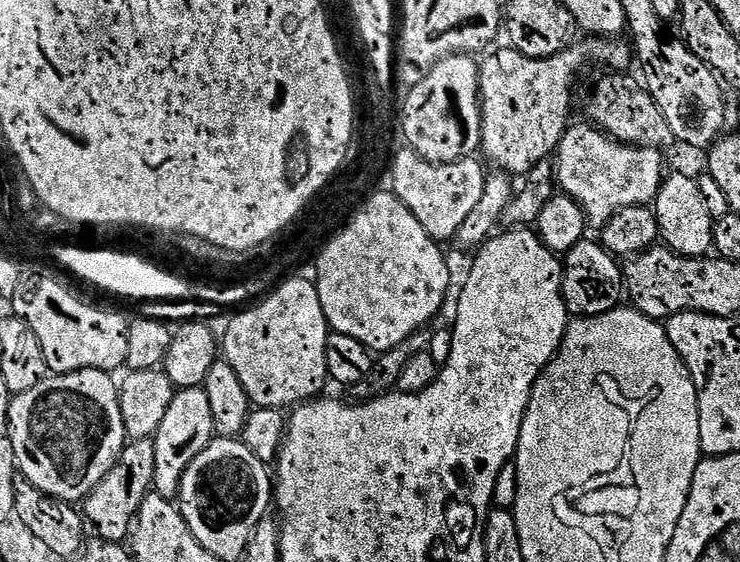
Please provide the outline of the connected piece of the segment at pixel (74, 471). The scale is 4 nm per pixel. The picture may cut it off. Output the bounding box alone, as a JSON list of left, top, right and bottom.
[8,368,128,504]

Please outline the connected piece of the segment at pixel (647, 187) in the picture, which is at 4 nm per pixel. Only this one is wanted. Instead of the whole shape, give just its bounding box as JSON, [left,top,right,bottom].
[554,123,666,226]

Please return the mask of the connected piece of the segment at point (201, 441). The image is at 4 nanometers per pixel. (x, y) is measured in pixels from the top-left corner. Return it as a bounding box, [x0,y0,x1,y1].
[153,389,214,499]

